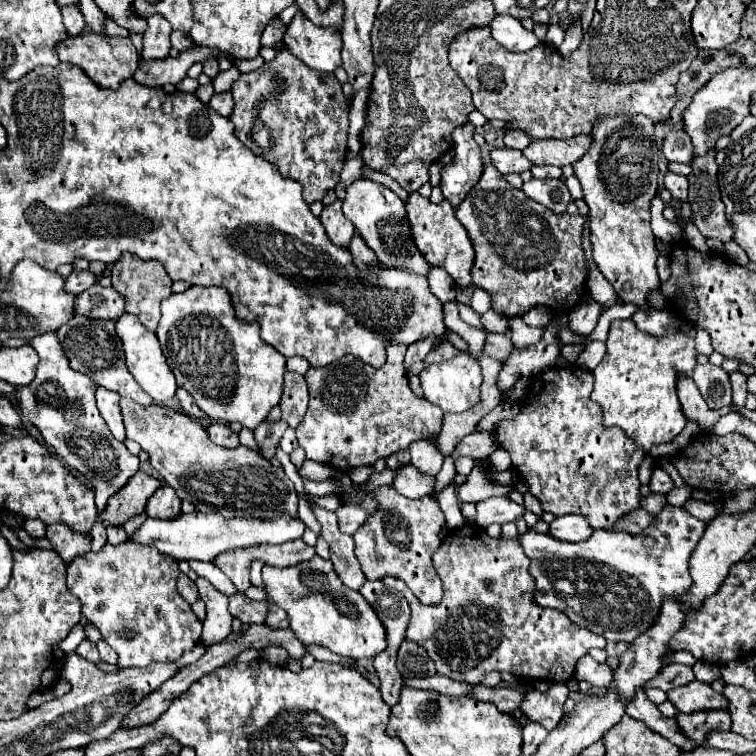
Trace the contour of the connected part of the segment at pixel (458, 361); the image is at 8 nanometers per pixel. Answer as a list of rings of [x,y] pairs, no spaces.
[[[459,352],[451,360],[425,366],[419,372],[419,380],[421,380],[423,396],[431,404],[439,406],[443,412],[465,412],[479,402],[479,386],[483,382],[483,376],[479,362],[469,352]]]

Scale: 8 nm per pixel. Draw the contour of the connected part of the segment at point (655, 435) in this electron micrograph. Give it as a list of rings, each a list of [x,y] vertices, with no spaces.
[[[613,320],[609,328],[609,338],[605,344],[607,344],[605,358],[593,370],[595,388],[591,394],[591,400],[603,408],[603,424],[619,426],[645,452],[649,452],[651,446],[655,444],[671,442],[687,424],[677,398],[677,380],[681,376],[691,376],[697,366],[695,340],[675,328],[673,328],[673,338],[671,336],[657,338],[653,334],[641,332],[633,320]]]

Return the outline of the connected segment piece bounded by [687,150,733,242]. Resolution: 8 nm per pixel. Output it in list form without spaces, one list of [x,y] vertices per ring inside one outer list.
[[[715,150],[707,158],[695,158],[693,172],[689,174],[689,204],[693,208],[691,222],[705,238],[717,238],[729,242],[733,228],[725,218],[725,204],[721,202],[717,188],[717,164]]]

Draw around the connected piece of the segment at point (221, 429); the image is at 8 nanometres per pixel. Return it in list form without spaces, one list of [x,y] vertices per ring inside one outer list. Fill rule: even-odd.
[[[215,422],[215,424],[211,424],[211,426],[207,428],[207,432],[209,432],[209,438],[211,438],[215,444],[223,446],[223,448],[237,448],[237,446],[239,446],[239,434],[233,432],[227,424]]]

